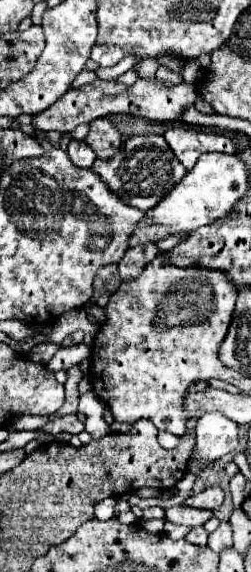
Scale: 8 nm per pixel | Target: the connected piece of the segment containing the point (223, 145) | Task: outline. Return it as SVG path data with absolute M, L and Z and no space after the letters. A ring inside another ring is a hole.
M177 125L169 129L165 133L165 141L169 143L175 157L183 163L185 169L193 169L195 161L207 151L217 151L217 153L227 153L227 155L235 153L235 145L229 137L199 131L189 125Z

